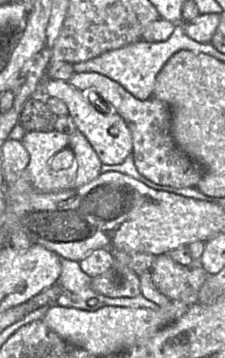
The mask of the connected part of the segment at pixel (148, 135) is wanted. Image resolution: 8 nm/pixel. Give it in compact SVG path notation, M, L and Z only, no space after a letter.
M74 73L68 83L88 97L101 98L102 103L122 117L132 134L132 156L142 176L158 185L197 186L203 175L202 168L176 145L171 134L170 109L165 102L154 96L141 101L119 83L98 73Z

